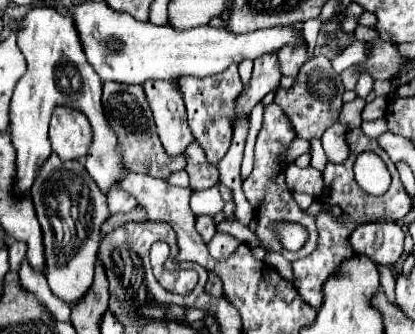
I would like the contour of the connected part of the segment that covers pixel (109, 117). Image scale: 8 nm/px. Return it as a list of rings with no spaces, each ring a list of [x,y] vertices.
[[[104,83],[102,93],[102,107],[108,125],[118,137],[118,149],[122,153],[122,165],[126,169],[132,169],[136,173],[148,173],[152,177],[166,179],[172,171],[184,169],[186,161],[184,155],[170,157],[160,143],[156,131],[154,131],[154,117],[148,107],[148,101],[144,97],[144,91],[140,85],[126,85],[126,83]]]

